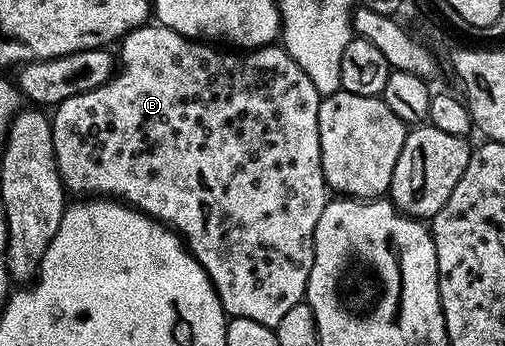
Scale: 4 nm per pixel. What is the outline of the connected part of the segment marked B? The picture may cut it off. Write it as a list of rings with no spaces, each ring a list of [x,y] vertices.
[[[144,25],[128,31],[118,44],[117,63],[119,68],[109,82],[61,101],[50,116],[53,149],[64,188],[72,196],[75,194],[75,197],[110,197],[120,200],[166,223],[178,231],[187,246],[195,252],[199,264],[211,278],[211,284],[215,286],[228,316],[249,318],[274,328],[277,321],[285,317],[287,310],[304,302],[309,285],[309,269],[313,269],[317,221],[321,221],[321,213],[325,213],[329,198],[329,188],[321,169],[319,91],[313,89],[313,81],[305,77],[301,65],[297,65],[297,61],[293,61],[293,57],[289,57],[282,46],[256,47],[236,53],[231,49],[220,49],[207,41],[186,39],[181,33],[158,25]]]

